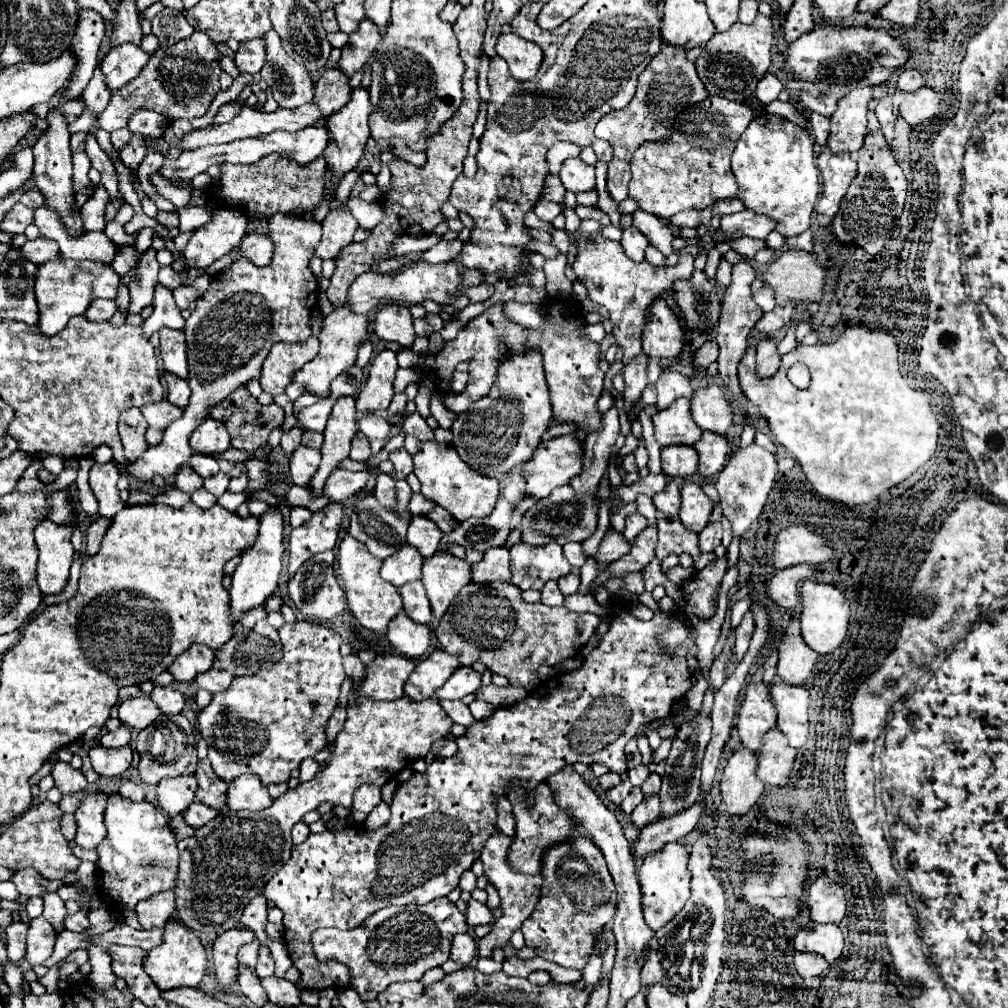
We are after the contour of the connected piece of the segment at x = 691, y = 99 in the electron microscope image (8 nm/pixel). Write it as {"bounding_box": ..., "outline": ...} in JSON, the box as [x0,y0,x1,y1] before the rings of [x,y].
{"bounding_box":[596,44,708,204],"outline":[[[670,44],[662,46],[662,50],[654,56],[654,60],[650,60],[646,70],[640,74],[632,102],[622,110],[614,110],[606,114],[596,126],[596,136],[608,140],[614,148],[614,156],[608,162],[608,178],[606,178],[606,188],[614,202],[620,204],[622,200],[628,198],[632,154],[644,142],[666,142],[676,116],[684,108],[706,100],[706,96],[708,92],[704,90],[704,84],[698,80],[696,66],[688,62],[686,50]]]}

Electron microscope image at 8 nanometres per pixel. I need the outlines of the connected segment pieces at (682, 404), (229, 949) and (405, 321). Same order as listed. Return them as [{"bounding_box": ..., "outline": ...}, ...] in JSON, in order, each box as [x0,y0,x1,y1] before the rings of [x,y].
[{"bounding_box":[652,398,702,446],"outline":[[[678,398],[670,408],[660,410],[652,416],[656,428],[656,440],[660,446],[670,444],[694,444],[702,436],[702,428],[692,420],[690,414],[690,400]]]},{"bounding_box":[214,928,254,992],"outline":[[[232,928],[222,932],[214,942],[214,974],[218,980],[220,992],[232,992],[232,986],[238,978],[238,960],[236,952],[240,946],[250,944],[254,940],[254,934],[246,928]]]},{"bounding_box":[374,304,416,348],"outline":[[[388,304],[378,310],[374,320],[374,332],[380,340],[398,342],[402,348],[412,348],[412,342],[416,338],[410,310],[398,304]]]}]

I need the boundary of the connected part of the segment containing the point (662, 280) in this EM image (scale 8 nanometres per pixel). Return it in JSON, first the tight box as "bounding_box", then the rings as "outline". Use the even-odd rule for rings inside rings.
{"bounding_box":[572,234,694,362],"outline":[[[600,234],[592,238],[578,238],[578,254],[572,264],[578,280],[588,288],[588,298],[596,304],[602,304],[610,312],[610,320],[614,324],[614,336],[616,344],[624,348],[622,360],[628,362],[630,358],[638,356],[642,352],[642,340],[640,332],[646,324],[648,308],[650,304],[660,298],[662,292],[672,288],[672,282],[678,278],[690,278],[694,266],[692,266],[692,256],[690,254],[680,254],[678,264],[668,268],[668,266],[652,266],[650,262],[634,262],[630,260],[624,252],[620,242],[612,242]]]}

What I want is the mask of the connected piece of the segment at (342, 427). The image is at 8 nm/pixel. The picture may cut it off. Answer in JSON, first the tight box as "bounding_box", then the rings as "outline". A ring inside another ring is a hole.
{"bounding_box":[308,396,356,498],"outline":[[[348,396],[348,398],[336,400],[332,414],[328,418],[328,424],[324,430],[324,444],[320,448],[322,464],[308,484],[312,496],[316,498],[322,496],[322,488],[330,472],[336,470],[344,458],[348,458],[354,434],[356,434],[356,408],[354,408],[354,398]]]}

